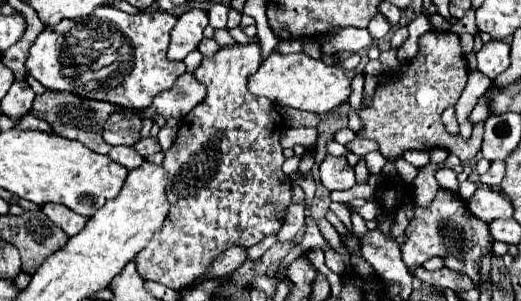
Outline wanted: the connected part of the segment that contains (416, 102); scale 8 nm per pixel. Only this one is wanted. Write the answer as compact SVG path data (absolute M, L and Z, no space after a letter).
M430 30L418 38L418 54L408 60L398 74L390 74L384 84L376 86L372 100L362 102L358 116L364 122L364 128L358 132L360 138L376 140L380 152L394 160L406 150L432 150L446 148L456 154L462 162L472 160L482 144L482 134L474 134L468 142L460 136L454 138L446 134L440 114L444 108L458 102L466 86L466 58L460 48L460 40L454 32Z

